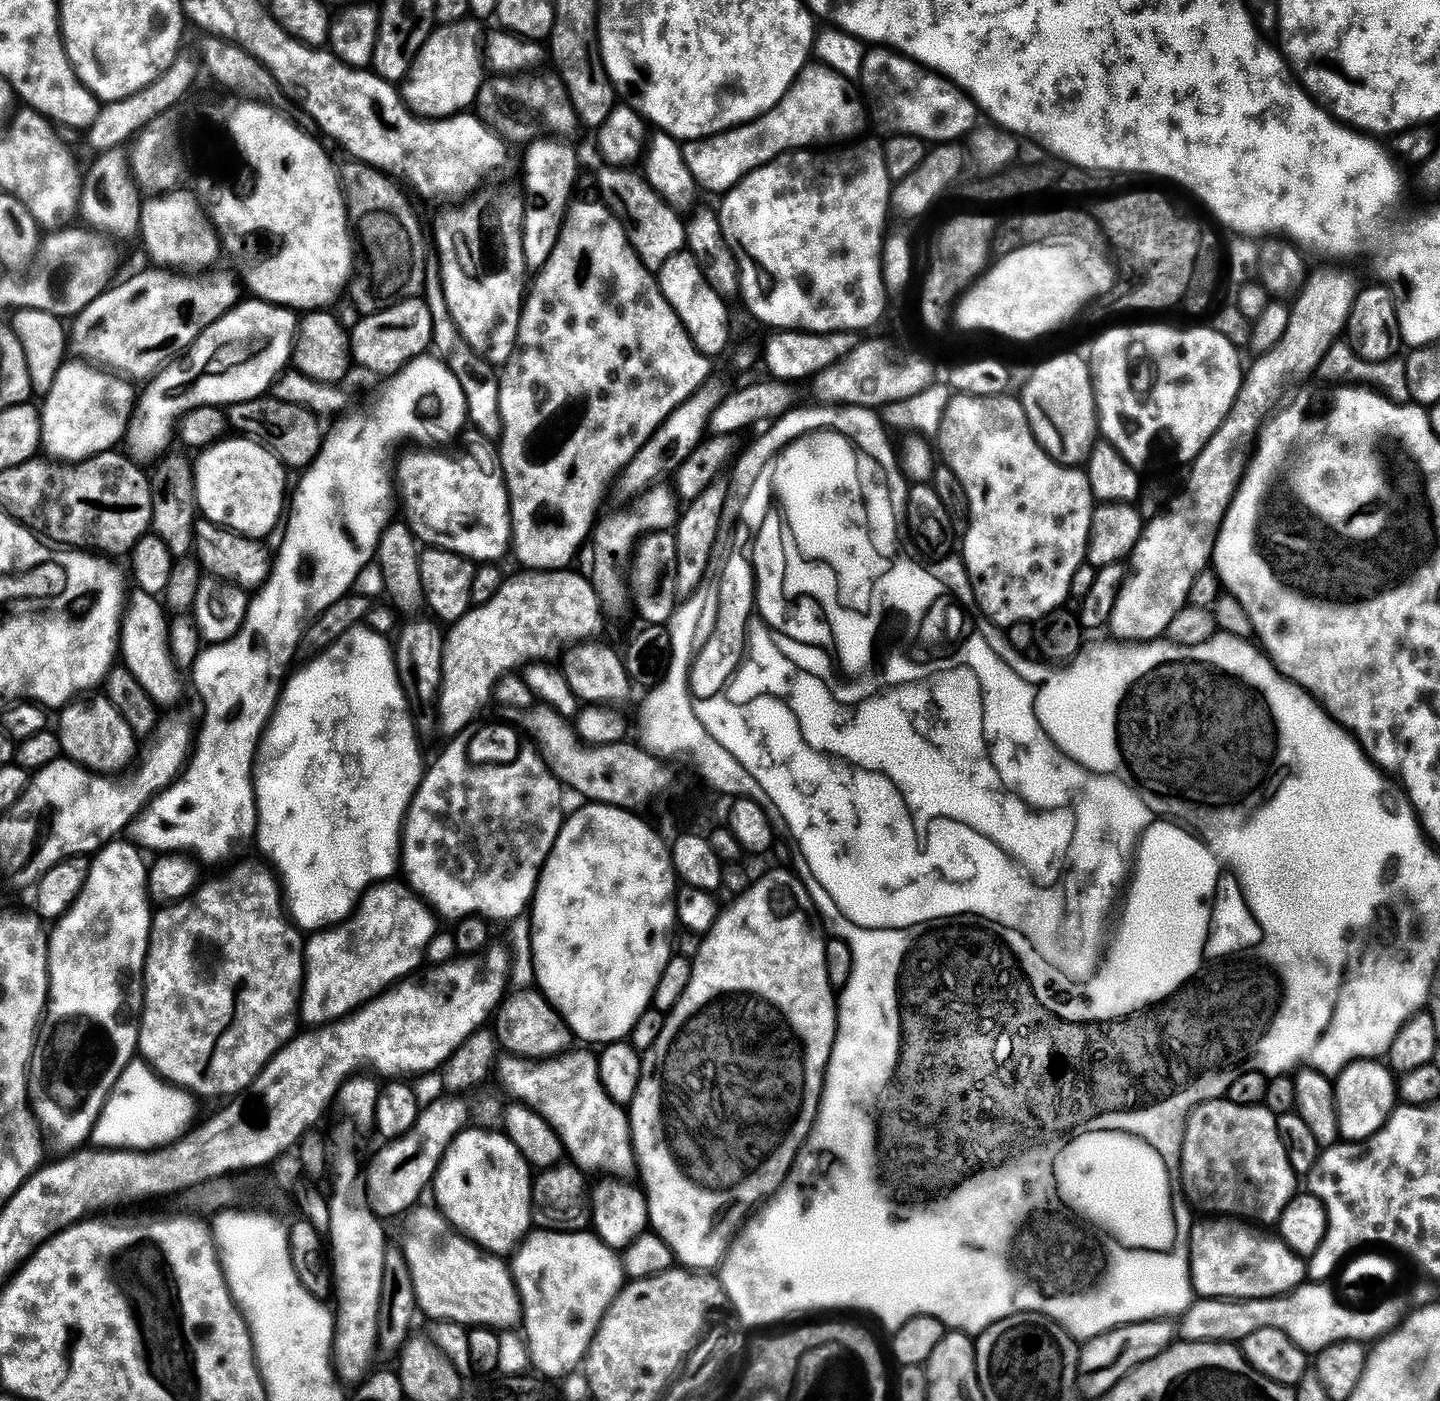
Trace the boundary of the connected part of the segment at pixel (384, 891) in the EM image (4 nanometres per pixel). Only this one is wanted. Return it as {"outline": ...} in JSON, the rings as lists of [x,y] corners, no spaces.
{"outline":[[[381,882],[379,884],[372,885],[367,892],[360,898],[360,903],[355,912],[348,917],[342,924],[336,925],[335,928],[330,928],[322,932],[309,935],[307,937],[304,946],[304,986],[302,989],[302,999],[298,1009],[299,1015],[308,1023],[308,1026],[323,1026],[332,1023],[333,1021],[341,1021],[345,1017],[351,1016],[357,1009],[364,1007],[369,1001],[374,1000],[381,993],[385,993],[393,985],[399,984],[405,978],[411,977],[412,972],[419,966],[420,960],[425,959],[428,943],[434,938],[434,934],[438,930],[438,916],[435,911],[426,903],[423,896],[416,895],[411,888],[407,886],[401,886],[401,888],[395,888],[395,883]]]}

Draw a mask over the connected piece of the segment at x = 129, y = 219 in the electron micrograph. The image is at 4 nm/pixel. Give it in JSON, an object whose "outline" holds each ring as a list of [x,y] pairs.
{"outline":[[[123,147],[99,153],[96,162],[85,171],[81,187],[81,215],[91,227],[114,232],[124,238],[139,233],[141,222],[141,197],[131,174],[129,153]]]}

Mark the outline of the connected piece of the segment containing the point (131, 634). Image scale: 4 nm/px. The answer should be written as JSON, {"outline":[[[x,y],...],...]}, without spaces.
{"outline":[[[139,590],[133,593],[127,601],[122,621],[122,664],[132,671],[134,678],[138,678],[156,705],[161,709],[168,708],[178,703],[184,692],[184,684],[180,681],[182,672],[172,657],[172,645],[168,638],[170,620],[164,617],[165,605],[157,597]]]}

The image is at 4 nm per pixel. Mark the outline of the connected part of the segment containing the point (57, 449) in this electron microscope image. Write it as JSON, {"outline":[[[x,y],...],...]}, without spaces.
{"outline":[[[64,362],[61,365],[48,395],[42,400],[40,425],[42,430],[48,428],[48,442],[43,447],[51,445],[47,455],[60,462],[91,460],[113,451],[116,443],[119,445],[125,439],[134,407],[134,395],[128,389],[127,379],[88,362],[76,363],[80,364]]]}

